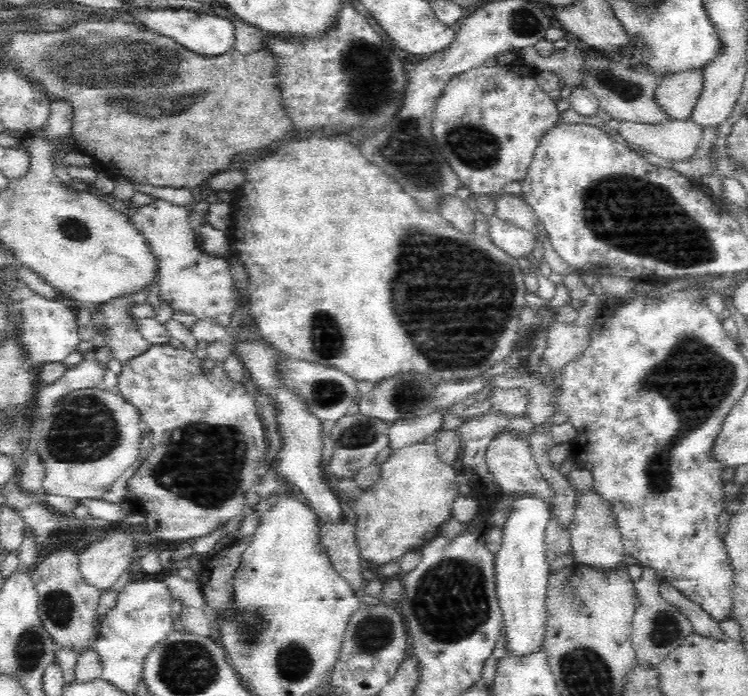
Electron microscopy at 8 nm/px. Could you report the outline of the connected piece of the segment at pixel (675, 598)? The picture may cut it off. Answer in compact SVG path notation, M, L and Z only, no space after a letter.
M662 580L659 586L661 595L669 600L678 611L689 617L693 624L693 632L712 640L726 640L727 634L722 631L720 621L712 618L700 605L692 602L690 598L684 596L676 587L669 582Z

